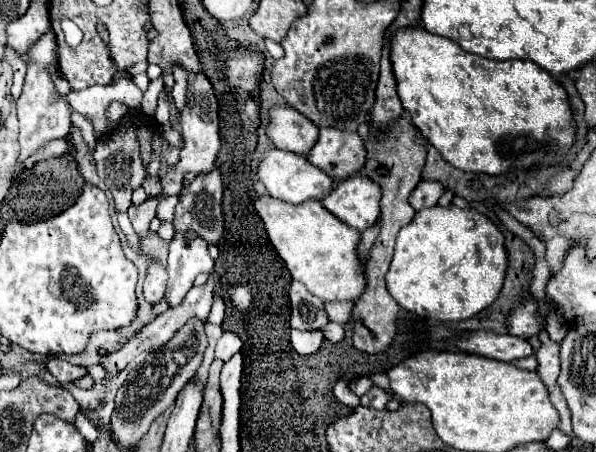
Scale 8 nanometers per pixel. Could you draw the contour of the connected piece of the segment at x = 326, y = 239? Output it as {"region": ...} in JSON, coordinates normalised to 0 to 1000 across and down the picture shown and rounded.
{"region":[[[435,434],[428,442],[428,469],[441,491],[451,535],[465,553],[468,571],[488,597],[492,619],[502,619],[515,642],[539,664],[599,664],[612,642],[609,597],[599,571],[602,513],[569,496],[535,442],[512,442],[505,451],[485,451],[458,434]]]}

